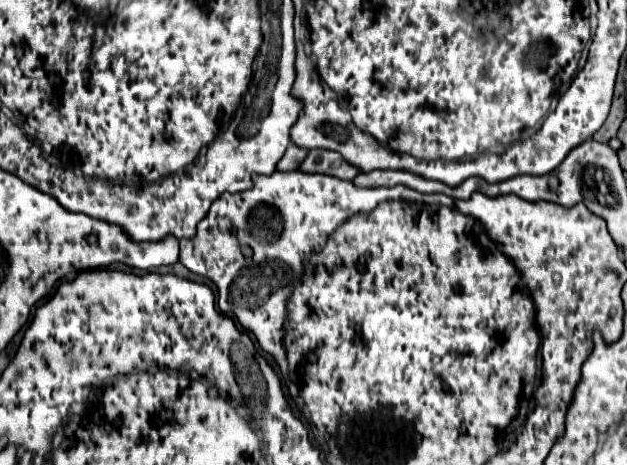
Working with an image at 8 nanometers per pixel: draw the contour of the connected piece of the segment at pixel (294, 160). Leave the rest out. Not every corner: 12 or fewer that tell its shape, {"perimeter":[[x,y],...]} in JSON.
{"perimeter":[[290,144],[278,172],[298,170],[300,162],[306,158],[308,150]]}

